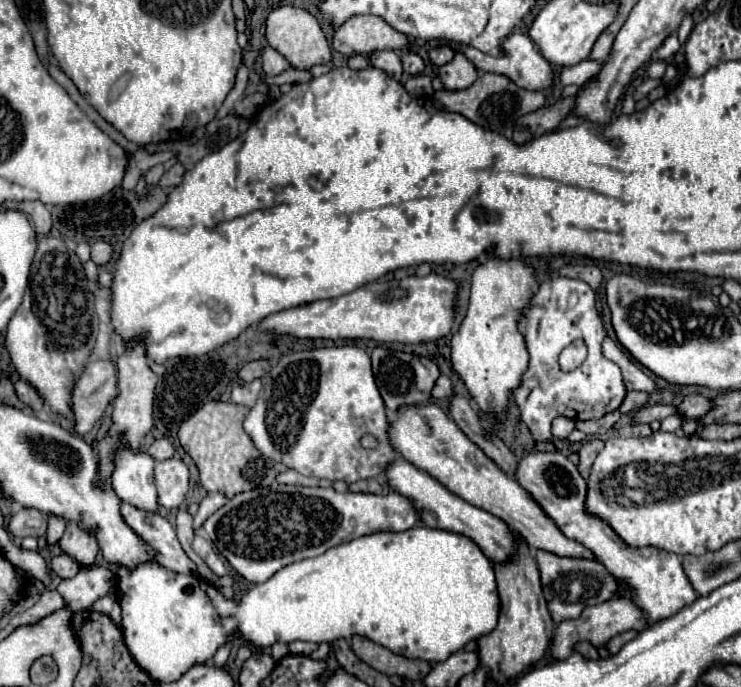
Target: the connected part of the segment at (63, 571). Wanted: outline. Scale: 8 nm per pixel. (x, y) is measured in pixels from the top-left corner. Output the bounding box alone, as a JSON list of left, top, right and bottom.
[51,554,81,578]

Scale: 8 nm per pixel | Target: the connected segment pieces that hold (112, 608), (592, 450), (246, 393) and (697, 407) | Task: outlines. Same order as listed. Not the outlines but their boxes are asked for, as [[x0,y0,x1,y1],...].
[[93,596,121,624],[579,440,603,480],[231,380,261,408],[679,394,711,420]]

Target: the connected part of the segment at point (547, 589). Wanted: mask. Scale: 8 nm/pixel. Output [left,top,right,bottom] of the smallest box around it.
[537,550,617,624]

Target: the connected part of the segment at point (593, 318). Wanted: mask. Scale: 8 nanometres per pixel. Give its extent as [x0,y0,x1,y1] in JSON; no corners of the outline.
[513,276,625,442]

